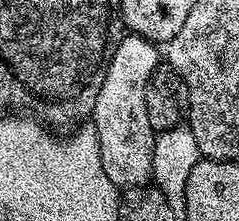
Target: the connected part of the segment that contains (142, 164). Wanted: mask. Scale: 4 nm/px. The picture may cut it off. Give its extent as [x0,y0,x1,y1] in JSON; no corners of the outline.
[95,33,156,188]

